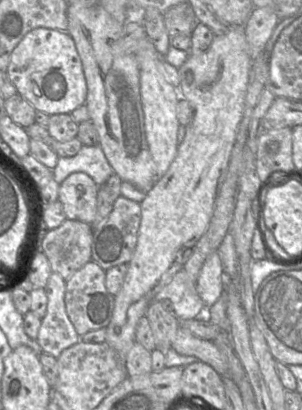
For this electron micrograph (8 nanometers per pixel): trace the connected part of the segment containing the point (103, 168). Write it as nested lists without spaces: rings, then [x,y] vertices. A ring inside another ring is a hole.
[[[82,145],[75,156],[58,157],[57,164],[52,172],[53,178],[58,184],[61,184],[74,172],[84,172],[97,185],[104,185],[114,173],[100,145]]]

